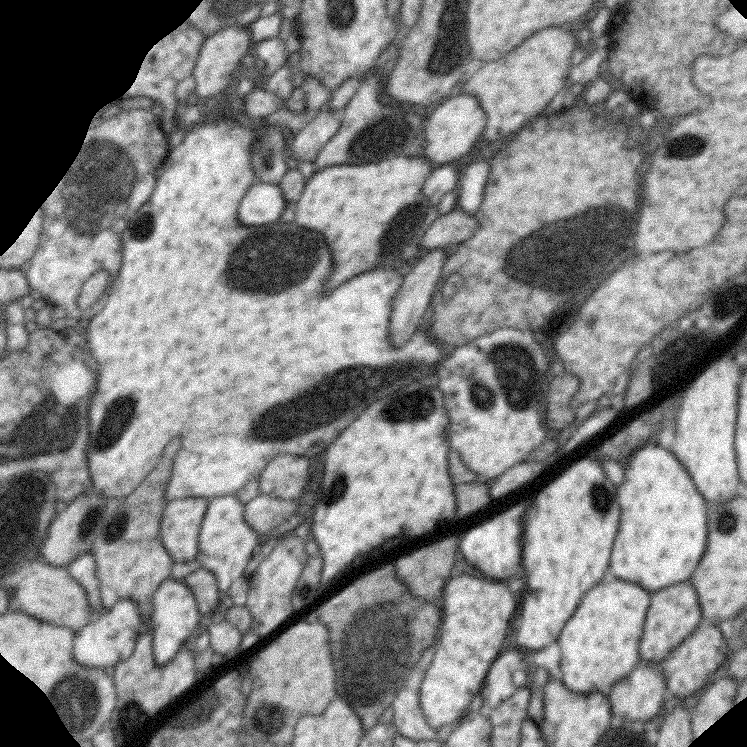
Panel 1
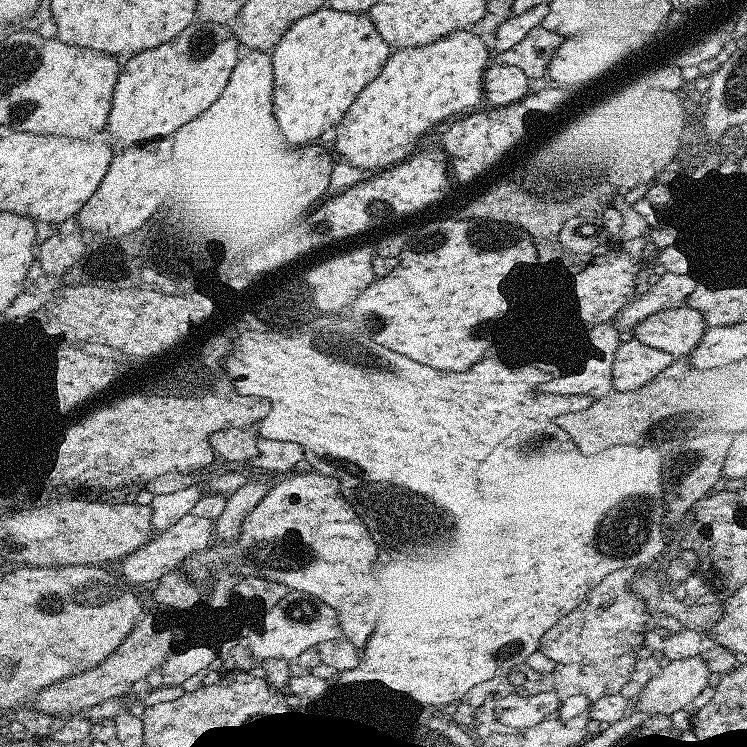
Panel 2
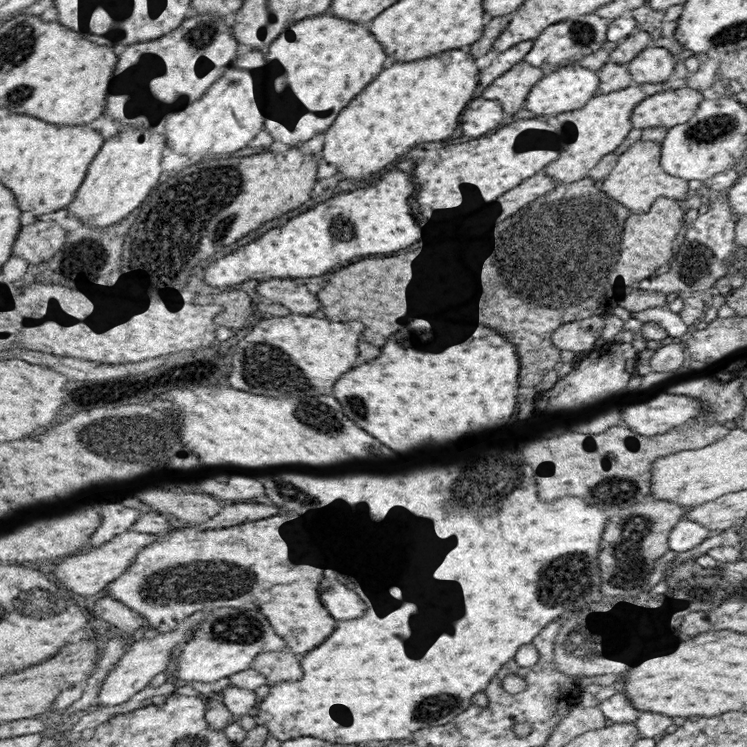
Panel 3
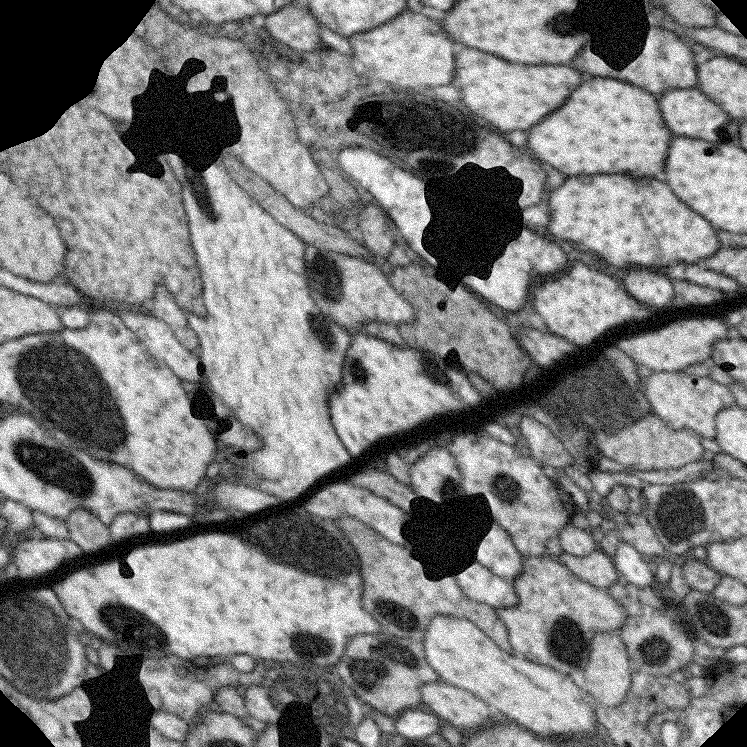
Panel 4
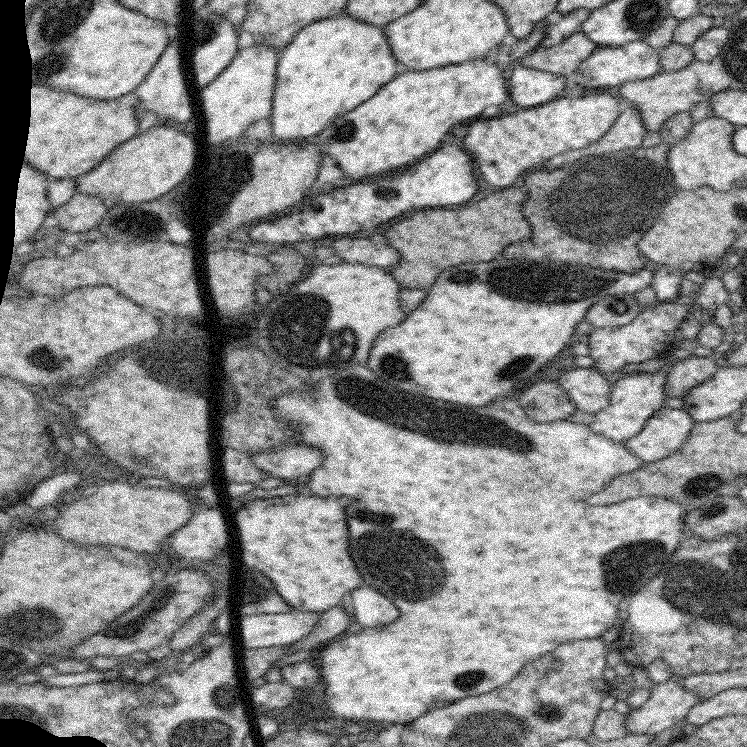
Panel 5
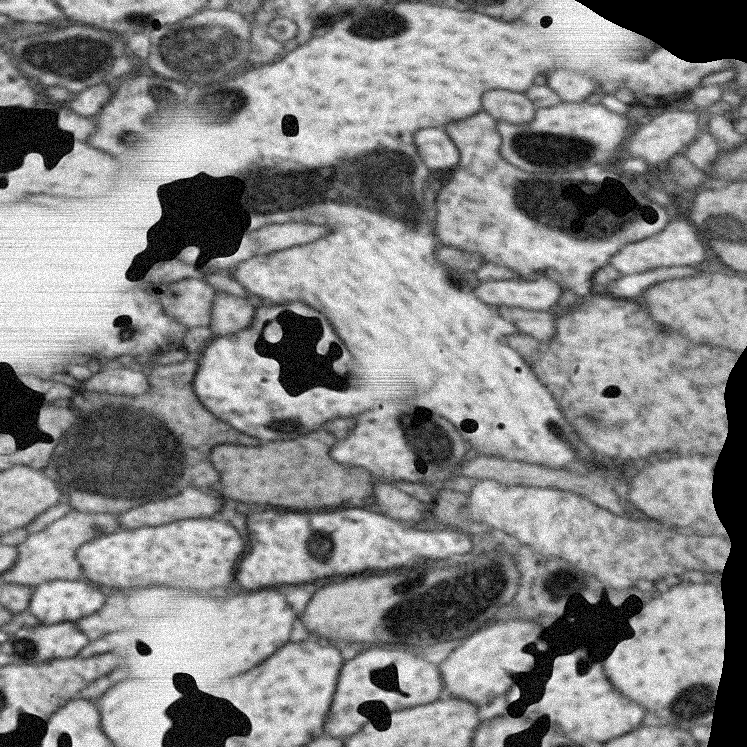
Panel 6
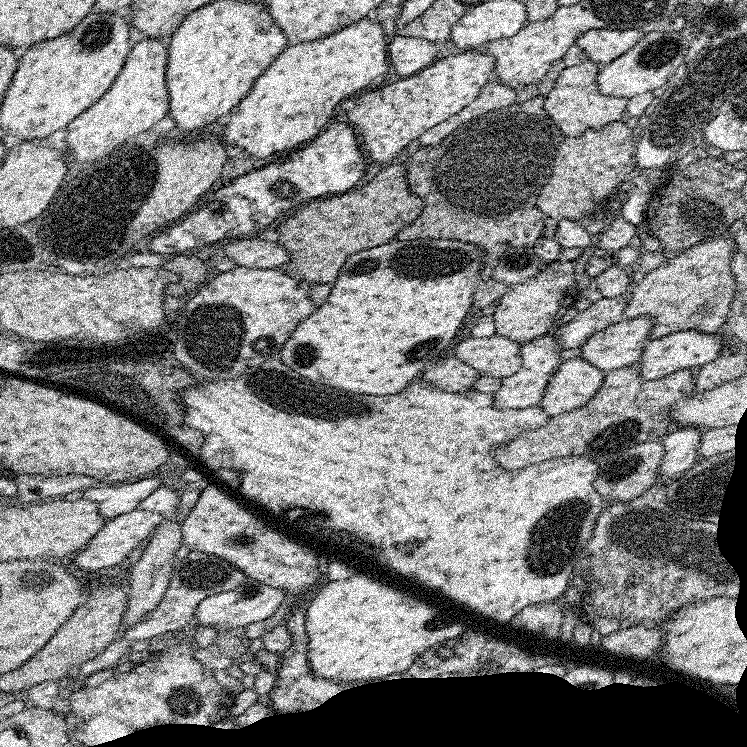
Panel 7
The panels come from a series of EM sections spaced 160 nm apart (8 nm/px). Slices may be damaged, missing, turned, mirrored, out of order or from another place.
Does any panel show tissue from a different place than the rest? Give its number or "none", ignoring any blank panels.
none

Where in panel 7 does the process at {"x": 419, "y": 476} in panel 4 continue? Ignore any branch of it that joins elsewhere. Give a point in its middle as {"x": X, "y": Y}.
{"x": 499, "y": 357}

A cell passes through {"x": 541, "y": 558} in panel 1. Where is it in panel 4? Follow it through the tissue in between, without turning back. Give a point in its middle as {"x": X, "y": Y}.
{"x": 622, "y": 222}

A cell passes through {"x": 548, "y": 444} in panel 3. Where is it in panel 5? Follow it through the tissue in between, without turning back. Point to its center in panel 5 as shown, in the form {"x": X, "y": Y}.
{"x": 715, "y": 462}

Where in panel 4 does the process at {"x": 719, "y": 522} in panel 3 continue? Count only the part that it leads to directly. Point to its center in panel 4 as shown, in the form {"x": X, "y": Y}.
{"x": 458, "y": 708}

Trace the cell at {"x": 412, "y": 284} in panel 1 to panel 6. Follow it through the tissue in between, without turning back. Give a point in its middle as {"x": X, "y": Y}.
{"x": 538, "y": 295}

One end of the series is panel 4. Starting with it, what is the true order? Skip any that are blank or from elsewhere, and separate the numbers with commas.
4, 6, 3, 2, 7, 5, 1

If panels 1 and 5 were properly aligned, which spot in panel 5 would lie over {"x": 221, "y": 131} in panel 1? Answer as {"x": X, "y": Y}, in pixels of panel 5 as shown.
{"x": 359, "y": 692}

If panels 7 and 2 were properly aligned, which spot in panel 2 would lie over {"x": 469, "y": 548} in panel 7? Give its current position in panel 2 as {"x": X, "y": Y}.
{"x": 553, "y": 523}

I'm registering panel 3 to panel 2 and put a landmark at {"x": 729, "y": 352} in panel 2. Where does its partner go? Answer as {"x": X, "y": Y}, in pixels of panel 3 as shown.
{"x": 700, "y": 415}

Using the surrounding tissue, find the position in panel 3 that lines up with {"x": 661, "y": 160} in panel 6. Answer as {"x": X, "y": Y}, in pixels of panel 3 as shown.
{"x": 113, "y": 658}

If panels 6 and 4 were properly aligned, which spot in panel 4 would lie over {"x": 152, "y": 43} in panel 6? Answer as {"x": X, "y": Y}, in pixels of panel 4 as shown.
{"x": 352, "y": 738}

